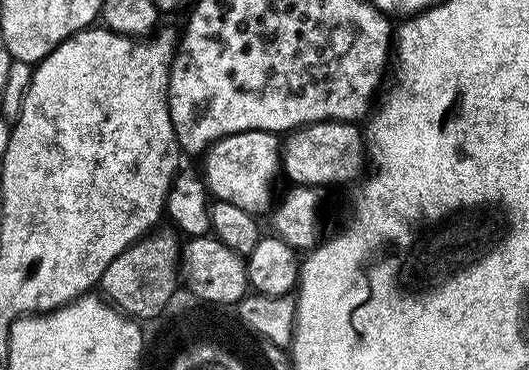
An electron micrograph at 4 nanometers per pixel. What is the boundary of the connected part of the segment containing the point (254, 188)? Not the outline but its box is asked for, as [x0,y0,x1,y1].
[204,131,282,216]

